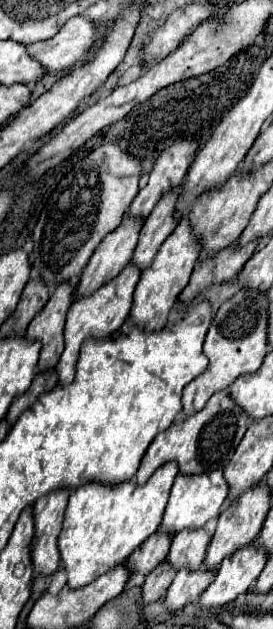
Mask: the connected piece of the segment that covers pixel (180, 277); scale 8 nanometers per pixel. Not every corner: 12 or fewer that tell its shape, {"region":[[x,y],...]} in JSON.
{"region":[[189,218],[161,244],[135,288],[129,318],[141,330],[167,324],[201,242]]}

